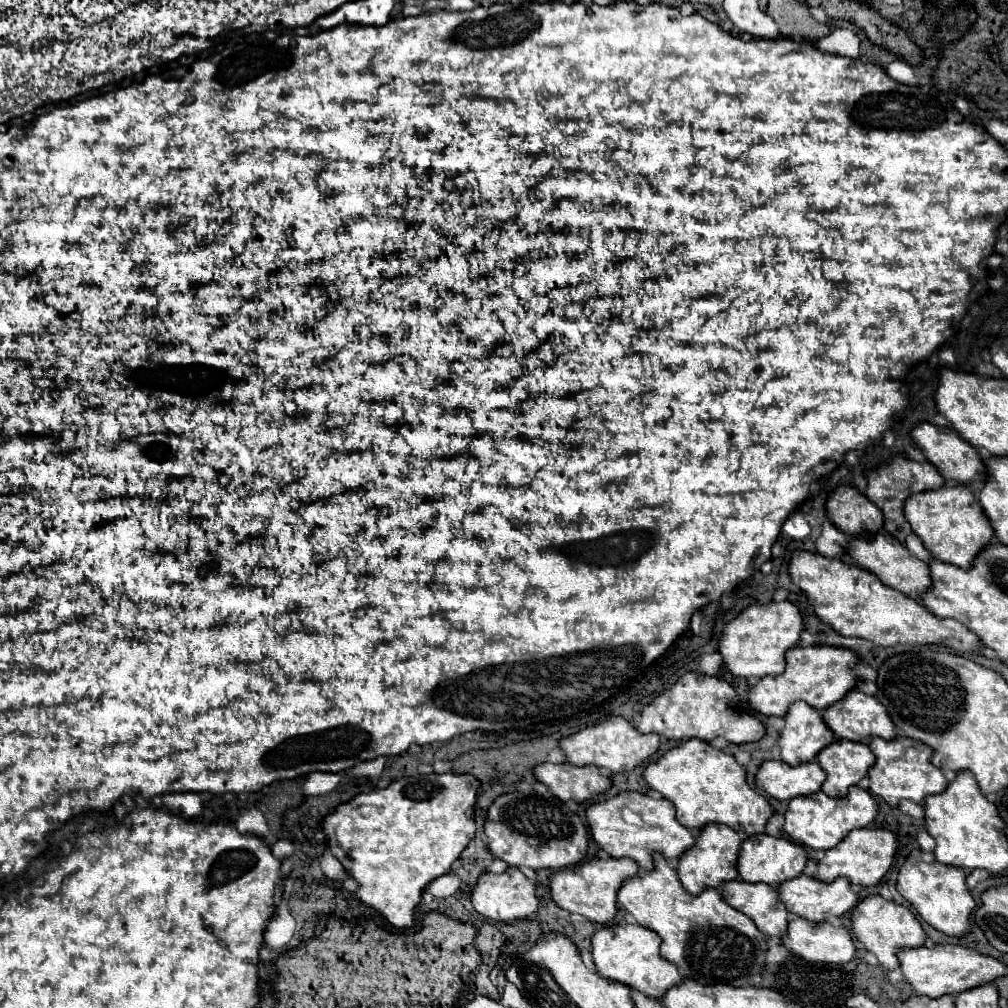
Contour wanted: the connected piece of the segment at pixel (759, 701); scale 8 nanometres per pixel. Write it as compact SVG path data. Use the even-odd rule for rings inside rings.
M794 647L786 653L786 671L778 677L762 677L758 685L754 685L750 693L750 707L760 711L762 715L776 715L784 717L788 707L796 701L806 701L818 711L828 709L834 701L842 701L848 691L858 687L858 673L856 665L860 663L858 655L850 649L840 647Z

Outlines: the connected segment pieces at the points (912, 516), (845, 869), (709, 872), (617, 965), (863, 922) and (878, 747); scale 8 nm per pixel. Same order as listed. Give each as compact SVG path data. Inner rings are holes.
M944 485L934 491L916 493L906 499L906 519L912 523L912 531L922 539L924 547L938 561L946 561L950 565L970 569L974 555L988 547L994 539L994 529L986 515L982 515L982 507L966 487L962 485Z
M854 829L836 847L826 851L824 859L818 863L816 879L830 883L838 877L846 877L854 885L864 885L864 887L878 885L892 867L896 849L898 849L898 835L888 829Z
M710 825L706 827L698 837L692 849L686 851L686 855L680 857L678 861L678 877L684 885L686 891L690 891L690 895L700 895L706 889L718 889L722 883L726 881L734 881L738 879L738 871L736 871L736 863L738 863L738 855L740 855L740 845L742 845L742 837L726 827L726 825Z
M620 923L596 931L592 937L592 957L598 973L604 979L628 985L650 999L662 999L662 993L682 981L678 967L674 967L660 955L660 937L642 925Z
M870 895L862 899L852 913L852 923L854 923L854 935L858 937L858 941L870 953L874 953L888 971L894 971L900 967L900 959L898 959L900 949L920 947L926 943L926 937L928 937L920 921L914 917L914 913L908 907L898 905L894 901L886 901L880 895Z
M874 737L870 741L870 749L876 755L876 765L870 769L870 793L880 795L890 807L898 807L902 799L910 799L914 803L924 803L928 795L938 795L948 787L948 779L944 773L932 765L930 747L918 743L908 737L896 737L894 741L884 741Z

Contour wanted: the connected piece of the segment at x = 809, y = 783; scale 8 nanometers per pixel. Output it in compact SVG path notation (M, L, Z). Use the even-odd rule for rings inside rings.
M766 761L762 763L756 785L770 797L778 801L790 801L800 795L812 795L822 789L826 773L818 763L788 765L784 761Z

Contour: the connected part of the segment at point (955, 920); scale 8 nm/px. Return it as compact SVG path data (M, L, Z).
M912 851L898 875L898 893L912 903L920 917L930 923L934 929L950 935L964 937L972 931L970 917L976 909L976 901L966 887L966 873L958 867L946 867L934 859L932 853Z

